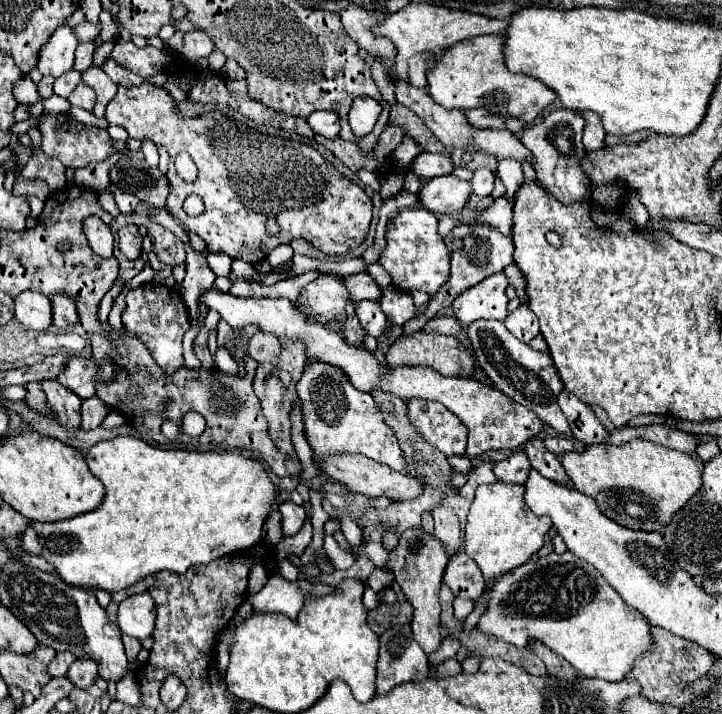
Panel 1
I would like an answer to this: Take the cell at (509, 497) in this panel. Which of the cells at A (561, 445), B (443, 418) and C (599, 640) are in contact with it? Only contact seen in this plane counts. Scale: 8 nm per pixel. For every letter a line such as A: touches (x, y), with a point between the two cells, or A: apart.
A: apart
B: apart
C: touches (522, 564)

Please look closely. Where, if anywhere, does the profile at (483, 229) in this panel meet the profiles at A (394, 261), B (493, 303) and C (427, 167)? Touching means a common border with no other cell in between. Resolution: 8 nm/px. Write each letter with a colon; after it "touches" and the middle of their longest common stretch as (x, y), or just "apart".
A: touches (448, 275)
B: touches (473, 286)
C: apart

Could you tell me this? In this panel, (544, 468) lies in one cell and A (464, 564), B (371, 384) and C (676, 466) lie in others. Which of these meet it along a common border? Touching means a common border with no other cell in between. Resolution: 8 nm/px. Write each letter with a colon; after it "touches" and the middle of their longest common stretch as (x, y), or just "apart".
A: apart
B: touches (531, 438)
C: touches (564, 470)

